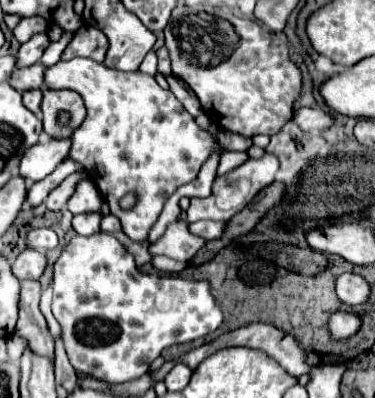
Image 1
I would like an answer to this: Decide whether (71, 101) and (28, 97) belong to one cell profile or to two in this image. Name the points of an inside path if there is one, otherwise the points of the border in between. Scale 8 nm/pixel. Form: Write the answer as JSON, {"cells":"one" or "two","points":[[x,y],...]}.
{"cells":"two","points":[[41,118],[41,104],[43,99],[42,89]]}

